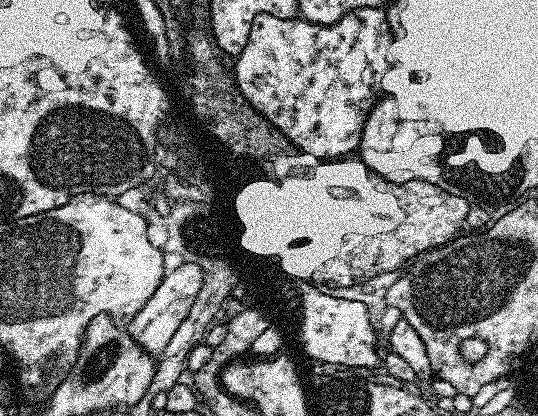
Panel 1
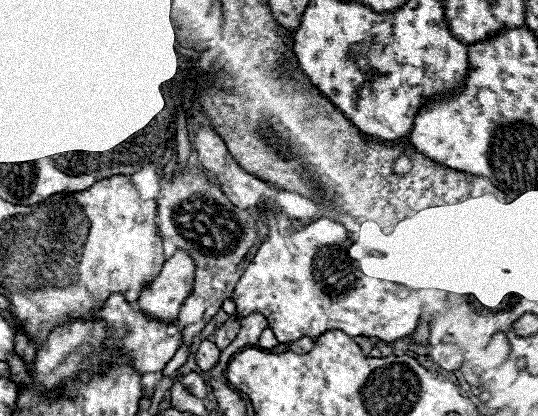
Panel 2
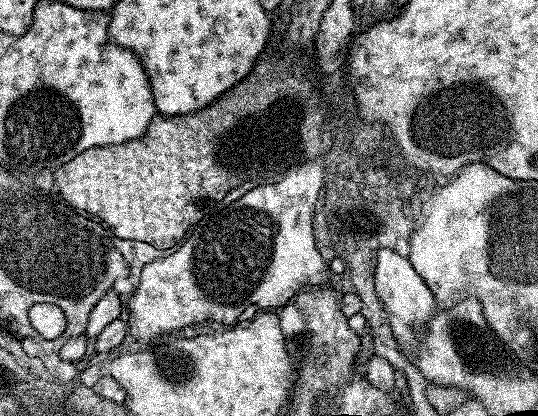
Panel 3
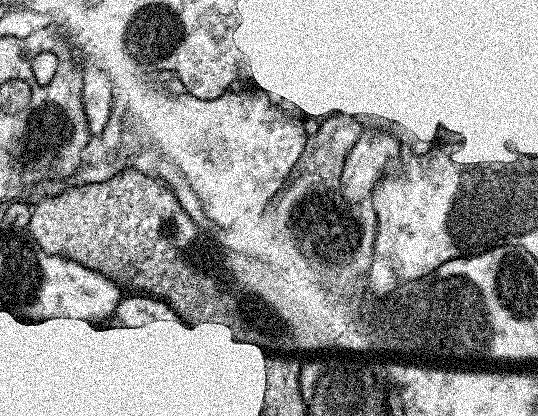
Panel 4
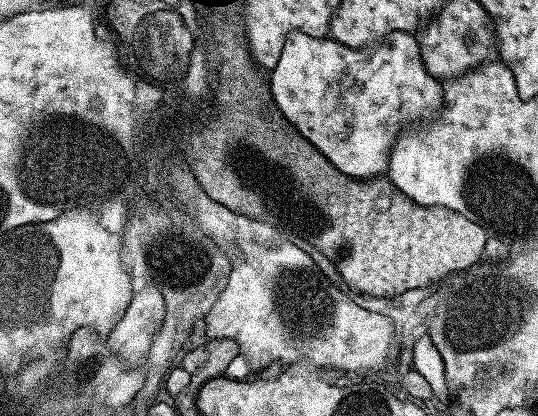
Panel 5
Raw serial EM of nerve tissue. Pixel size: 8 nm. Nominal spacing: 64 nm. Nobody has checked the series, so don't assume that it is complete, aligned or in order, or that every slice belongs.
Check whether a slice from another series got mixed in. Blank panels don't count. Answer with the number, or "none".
none

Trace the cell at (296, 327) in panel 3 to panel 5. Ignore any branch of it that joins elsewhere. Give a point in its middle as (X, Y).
(238, 368)

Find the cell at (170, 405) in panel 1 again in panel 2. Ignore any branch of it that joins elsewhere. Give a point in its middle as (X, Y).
(193, 384)

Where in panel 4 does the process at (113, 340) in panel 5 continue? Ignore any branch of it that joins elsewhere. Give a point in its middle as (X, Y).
(375, 152)

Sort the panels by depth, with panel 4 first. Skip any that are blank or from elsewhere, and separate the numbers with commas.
4, 2, 5, 1, 3

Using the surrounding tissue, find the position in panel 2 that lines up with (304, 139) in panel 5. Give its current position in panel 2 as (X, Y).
(325, 99)

